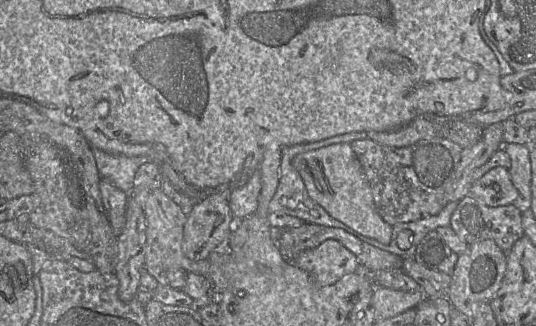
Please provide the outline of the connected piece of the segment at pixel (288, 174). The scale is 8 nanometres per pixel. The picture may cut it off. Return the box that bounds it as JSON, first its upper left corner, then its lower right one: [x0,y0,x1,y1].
[269,132,367,229]

